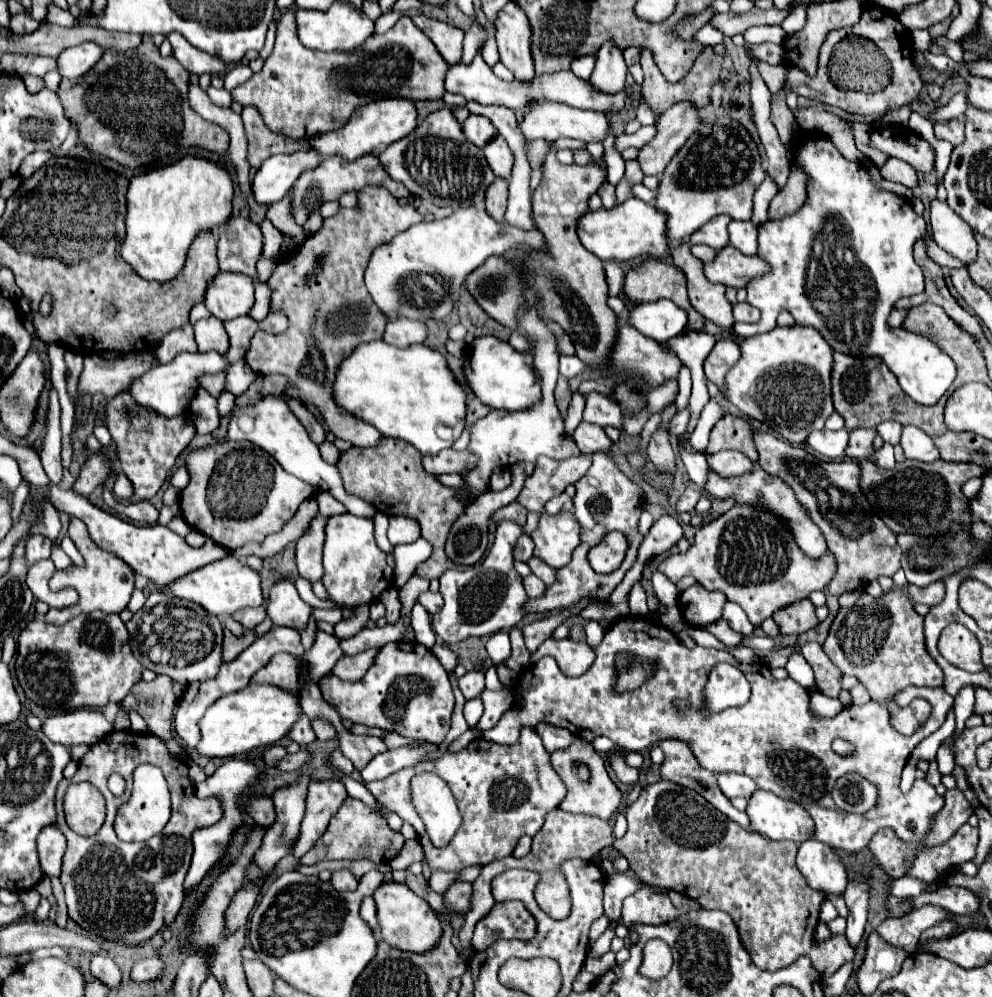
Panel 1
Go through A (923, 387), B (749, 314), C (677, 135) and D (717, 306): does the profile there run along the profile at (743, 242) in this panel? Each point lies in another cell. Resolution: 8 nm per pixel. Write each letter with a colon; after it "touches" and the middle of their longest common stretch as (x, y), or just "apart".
A: touches (757, 240)
B: apart
C: apart
D: apart

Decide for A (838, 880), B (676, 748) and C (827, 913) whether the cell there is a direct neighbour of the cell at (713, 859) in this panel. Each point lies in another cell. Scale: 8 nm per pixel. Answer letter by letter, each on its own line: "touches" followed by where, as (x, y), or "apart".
A: touches (803, 876)
B: touches (709, 803)
C: touches (819, 910)

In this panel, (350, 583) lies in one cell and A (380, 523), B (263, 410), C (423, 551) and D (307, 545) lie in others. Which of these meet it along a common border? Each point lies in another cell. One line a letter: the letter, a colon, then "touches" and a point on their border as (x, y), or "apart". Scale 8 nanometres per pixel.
A: touches (375, 540)
B: touches (358, 515)
C: touches (393, 577)
D: touches (322, 548)

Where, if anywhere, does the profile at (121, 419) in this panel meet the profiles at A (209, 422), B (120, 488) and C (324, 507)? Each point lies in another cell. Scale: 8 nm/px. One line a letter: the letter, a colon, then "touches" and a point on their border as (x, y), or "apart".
A: touches (192, 422)
B: touches (129, 480)
C: apart

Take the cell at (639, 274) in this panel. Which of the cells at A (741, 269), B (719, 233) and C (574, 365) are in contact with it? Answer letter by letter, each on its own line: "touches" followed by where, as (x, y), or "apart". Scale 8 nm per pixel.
A: apart
B: apart
C: apart

